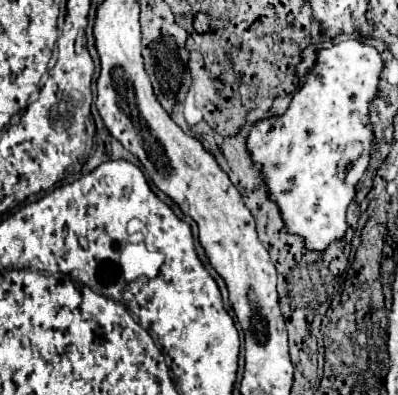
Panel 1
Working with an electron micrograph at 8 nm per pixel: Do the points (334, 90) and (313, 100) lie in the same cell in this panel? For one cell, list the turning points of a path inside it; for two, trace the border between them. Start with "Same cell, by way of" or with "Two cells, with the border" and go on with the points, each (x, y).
Same cell, by way of (323, 99)

